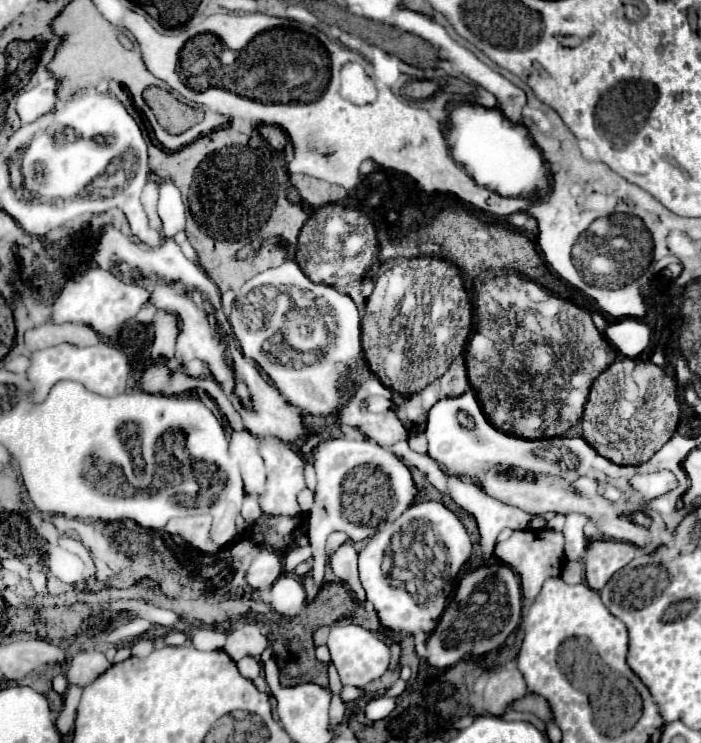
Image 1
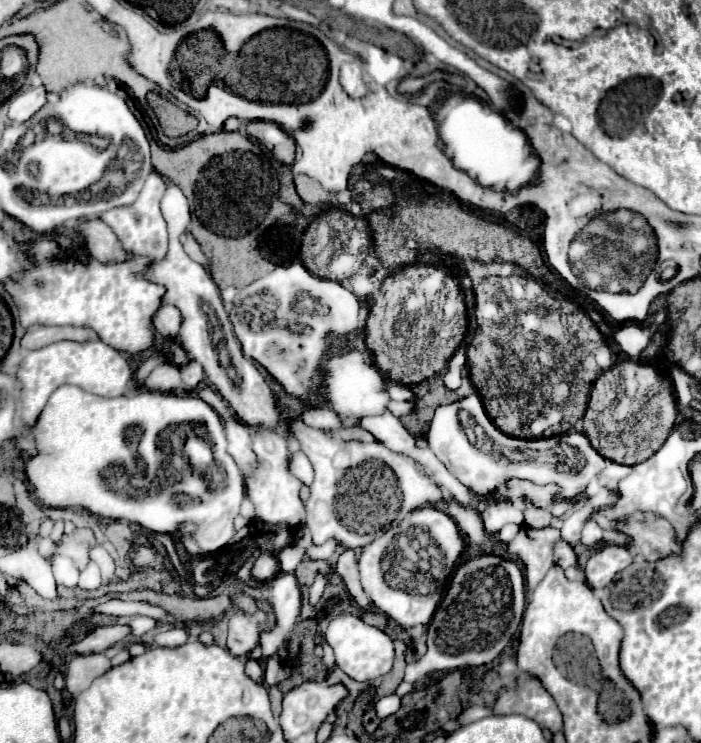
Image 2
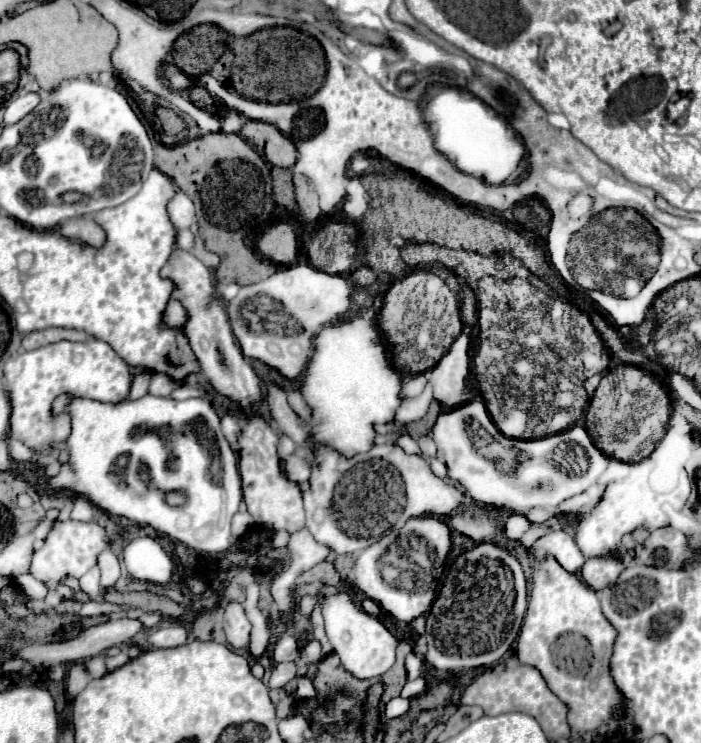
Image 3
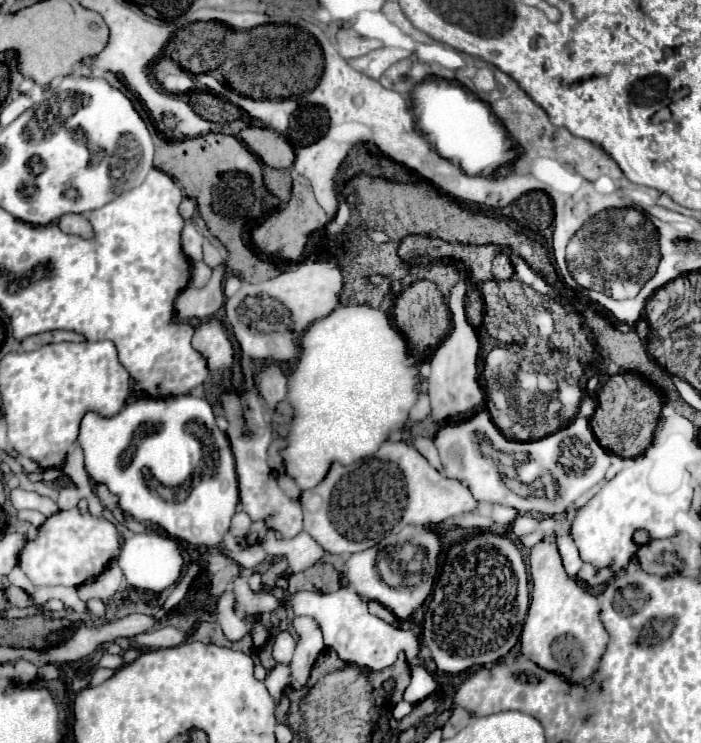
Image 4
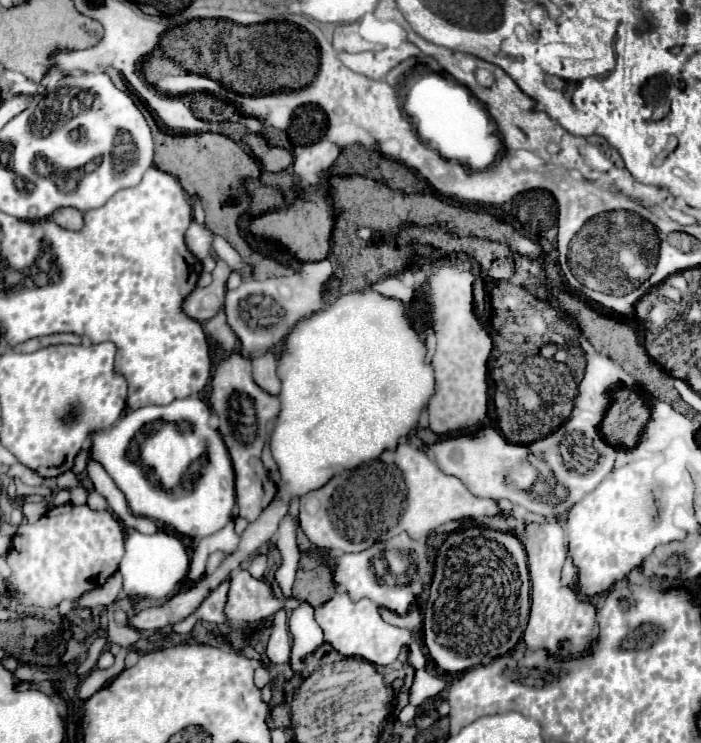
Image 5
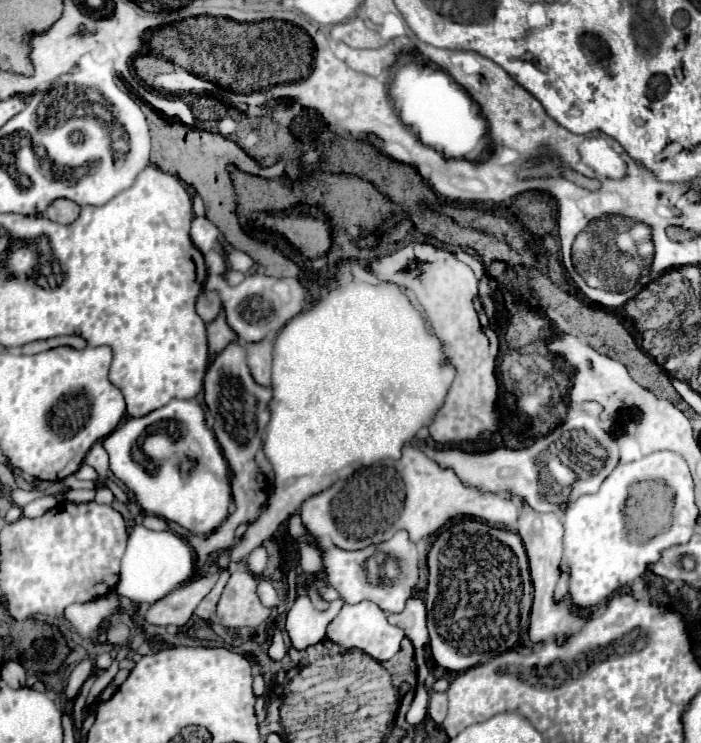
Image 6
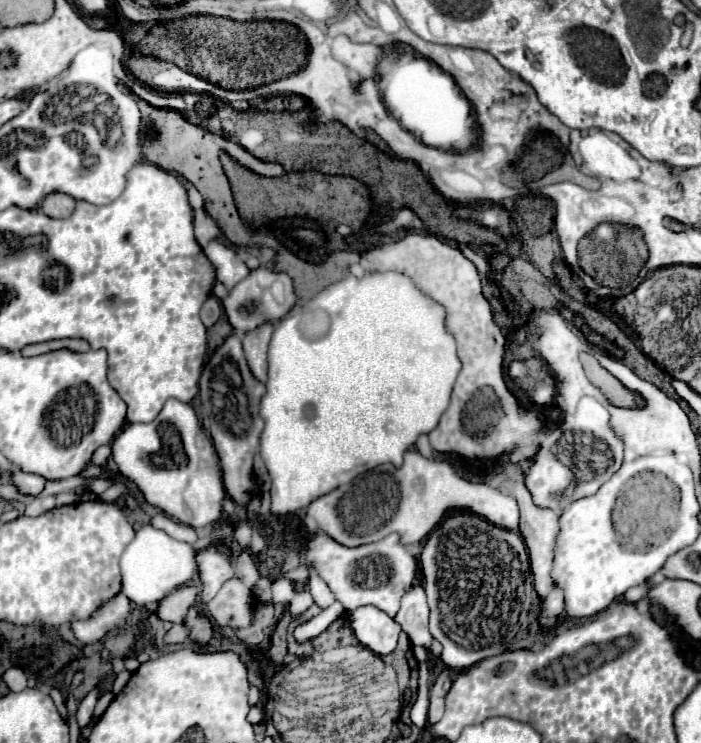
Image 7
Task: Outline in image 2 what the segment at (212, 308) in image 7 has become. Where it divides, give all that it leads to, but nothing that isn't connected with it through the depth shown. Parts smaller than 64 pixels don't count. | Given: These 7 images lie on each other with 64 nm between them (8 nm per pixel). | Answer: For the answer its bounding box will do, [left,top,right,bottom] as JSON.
[154,304,182,338]

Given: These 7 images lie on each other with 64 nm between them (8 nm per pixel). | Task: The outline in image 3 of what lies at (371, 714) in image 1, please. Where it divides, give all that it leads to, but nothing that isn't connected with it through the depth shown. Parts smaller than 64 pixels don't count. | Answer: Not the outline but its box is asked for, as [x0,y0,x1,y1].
[384,698,410,718]

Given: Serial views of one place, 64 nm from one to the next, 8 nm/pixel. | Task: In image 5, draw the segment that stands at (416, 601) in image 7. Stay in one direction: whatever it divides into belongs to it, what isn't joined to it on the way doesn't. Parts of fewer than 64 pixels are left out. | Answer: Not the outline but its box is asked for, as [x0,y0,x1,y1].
[382,608,422,642]

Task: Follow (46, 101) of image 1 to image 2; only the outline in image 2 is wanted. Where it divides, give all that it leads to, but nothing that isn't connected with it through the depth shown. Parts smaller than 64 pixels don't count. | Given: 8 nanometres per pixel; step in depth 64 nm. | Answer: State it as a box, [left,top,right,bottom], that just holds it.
[8,86,46,122]

